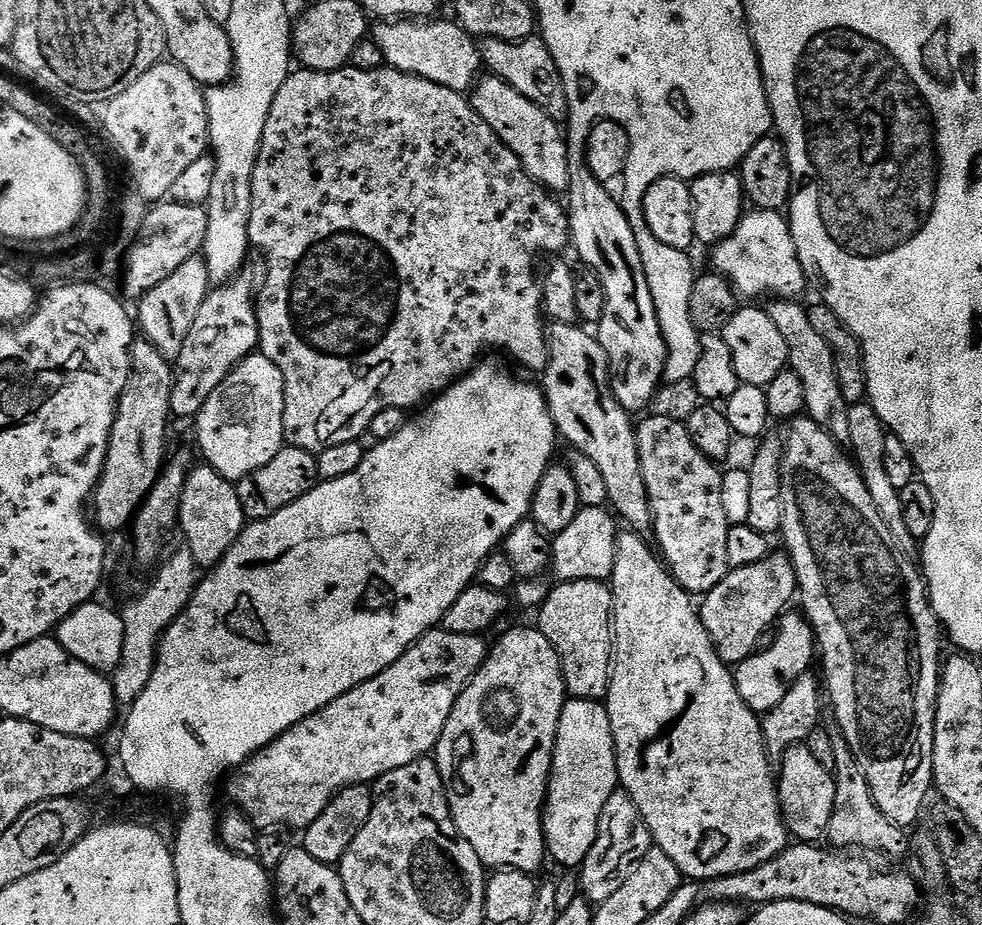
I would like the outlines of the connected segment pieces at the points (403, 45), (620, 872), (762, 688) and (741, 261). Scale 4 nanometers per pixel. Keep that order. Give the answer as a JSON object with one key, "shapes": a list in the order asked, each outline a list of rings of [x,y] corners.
{"shapes":[[[[412,18],[376,22],[371,25],[370,36],[382,50],[387,67],[438,82],[438,86],[446,86],[455,92],[467,93],[482,72],[477,41],[455,19],[436,19],[427,22],[417,22]]],[[[618,790],[610,794],[606,806],[602,806],[602,818],[598,822],[598,838],[594,838],[594,846],[590,846],[590,854],[586,854],[584,863],[578,869],[580,890],[585,900],[593,906],[599,906],[610,898],[610,894],[618,894],[622,882],[630,878],[634,866],[646,858],[652,849],[652,835],[628,793]]],[[[803,611],[785,612],[778,621],[776,632],[777,640],[771,648],[753,652],[750,658],[734,668],[738,694],[742,694],[742,702],[746,702],[746,706],[750,706],[750,710],[757,714],[774,710],[774,706],[778,706],[778,702],[786,698],[792,683],[811,669],[808,667],[811,666],[812,659],[815,661],[818,656],[816,634]]],[[[763,210],[749,211],[740,220],[739,226],[720,244],[715,245],[712,256],[712,264],[717,273],[723,276],[741,297],[764,296],[767,292],[776,298],[796,300],[804,292],[806,277],[802,270],[802,262],[798,262],[798,250],[794,246],[792,227],[788,225],[787,219],[780,212],[765,212]]]]}

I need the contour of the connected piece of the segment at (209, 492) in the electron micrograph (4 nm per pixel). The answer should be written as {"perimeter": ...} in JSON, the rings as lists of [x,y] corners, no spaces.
{"perimeter":[[[198,464],[189,472],[186,486],[180,496],[179,529],[183,532],[186,551],[195,558],[201,569],[208,570],[220,563],[220,560],[238,542],[247,525],[245,512],[238,499],[236,484],[222,478],[207,464]]]}

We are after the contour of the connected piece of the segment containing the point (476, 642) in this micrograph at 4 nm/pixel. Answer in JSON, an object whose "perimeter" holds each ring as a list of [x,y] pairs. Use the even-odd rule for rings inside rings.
{"perimeter":[[[433,630],[426,633],[421,640],[411,644],[405,650],[402,658],[398,658],[398,662],[394,662],[386,670],[382,670],[382,674],[362,682],[354,690],[342,694],[342,698],[334,698],[334,702],[330,702],[330,706],[310,714],[310,718],[306,718],[294,726],[290,726],[290,730],[286,730],[278,739],[270,742],[270,746],[266,746],[261,752],[254,753],[241,768],[235,769],[226,780],[228,796],[232,799],[231,803],[239,808],[245,816],[249,816],[252,820],[252,825],[258,830],[293,830],[292,828],[303,830],[312,825],[314,818],[318,818],[318,814],[322,814],[322,810],[326,810],[329,802],[343,788],[349,788],[352,784],[371,785],[378,778],[382,778],[382,774],[390,774],[390,770],[398,770],[398,766],[410,766],[410,762],[425,759],[435,749],[436,743],[440,741],[442,730],[450,718],[450,710],[454,710],[454,702],[458,702],[462,690],[468,685],[473,674],[480,669],[482,662],[488,656],[489,645],[487,643],[484,644],[484,639],[485,637],[480,634],[467,636],[466,634],[445,632],[443,630]]]}

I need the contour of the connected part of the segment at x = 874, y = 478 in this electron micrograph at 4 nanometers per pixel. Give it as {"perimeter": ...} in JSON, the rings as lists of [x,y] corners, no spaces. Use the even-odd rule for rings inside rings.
{"perimeter":[[[861,402],[851,405],[850,407],[850,455],[855,463],[860,476],[866,482],[866,490],[870,490],[870,498],[874,502],[874,506],[878,510],[878,514],[882,514],[882,522],[886,522],[886,526],[890,530],[892,537],[896,539],[896,543],[900,545],[900,551],[905,554],[912,554],[917,551],[917,541],[912,539],[910,530],[906,530],[906,522],[902,519],[902,502],[900,501],[900,489],[891,484],[890,478],[886,474],[886,469],[882,463],[884,458],[884,447],[886,447],[886,438],[890,435],[885,428],[882,418],[878,418],[878,414],[873,410],[871,403]]]}

